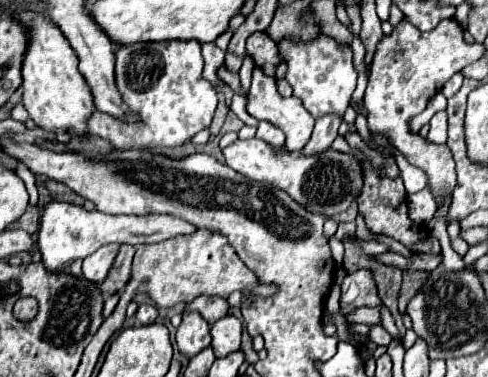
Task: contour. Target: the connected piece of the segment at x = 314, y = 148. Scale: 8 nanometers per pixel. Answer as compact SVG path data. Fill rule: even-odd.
M335 114L331 116L323 116L317 120L315 128L313 128L313 134L309 138L309 142L305 144L305 148L301 150L301 154L319 154L319 152L325 152L331 148L333 140L337 138L337 128L343 120Z

